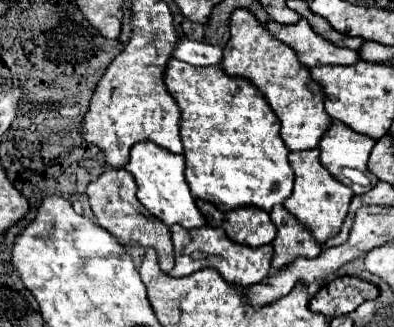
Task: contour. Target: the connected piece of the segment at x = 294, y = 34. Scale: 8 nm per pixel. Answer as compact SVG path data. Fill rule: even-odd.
M299 19L293 25L281 25L275 21L267 21L267 29L281 43L289 45L299 55L299 61L305 67L353 65L359 61L357 51L331 45L327 39L319 37L303 19Z

